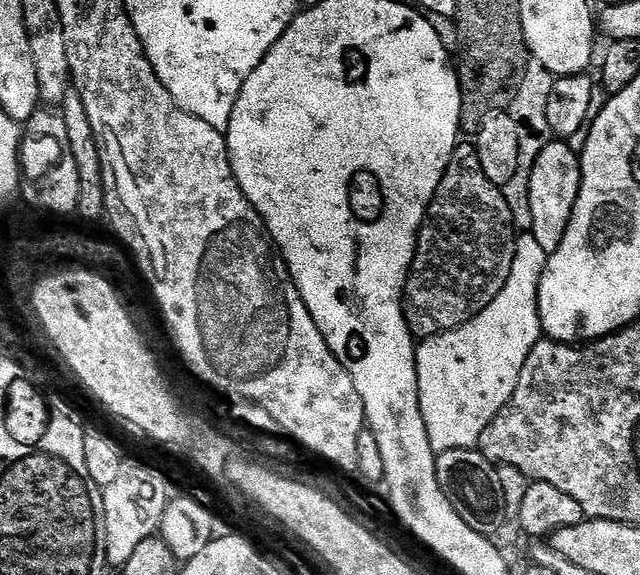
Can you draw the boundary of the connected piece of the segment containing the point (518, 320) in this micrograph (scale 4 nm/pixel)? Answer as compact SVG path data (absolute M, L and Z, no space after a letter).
M531 232L519 233L514 244L514 259L512 260L512 272L508 272L508 284L504 284L504 288L500 288L500 296L496 296L496 300L492 300L492 304L488 304L488 308L484 308L472 320L460 322L451 325L443 334L434 334L431 338L426 338L417 343L416 346L416 372L418 373L418 395L420 396L420 412L424 416L424 428L428 428L428 444L432 444L435 455L444 452L452 452L453 450L472 450L475 449L480 440L480 436L484 436L484 428L488 428L488 424L492 424L495 416L502 411L508 404L508 400L512 400L512 392L516 392L516 384L520 380L520 372L526 363L526 355L532 352L532 348L540 341L540 327L542 321L538 315L538 289L540 288L540 276L544 276L544 268L548 255L540 248L539 238L531 234Z

